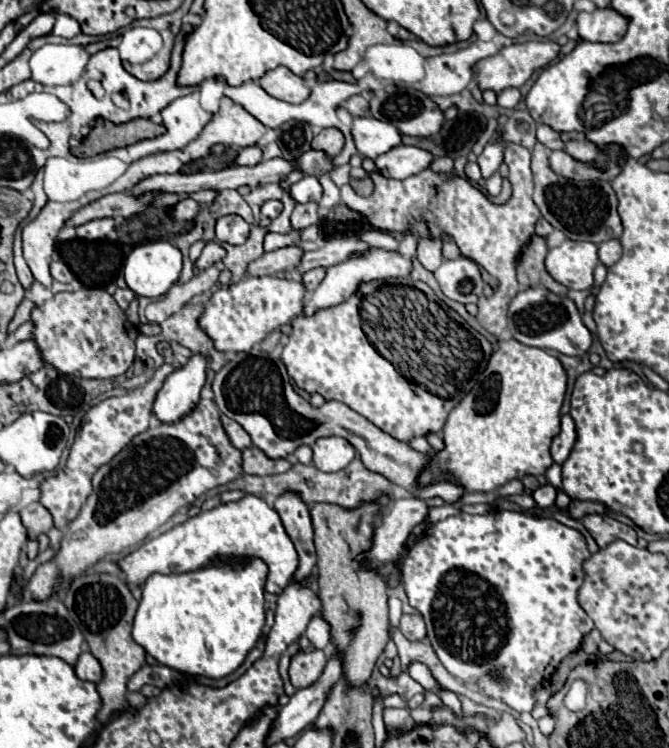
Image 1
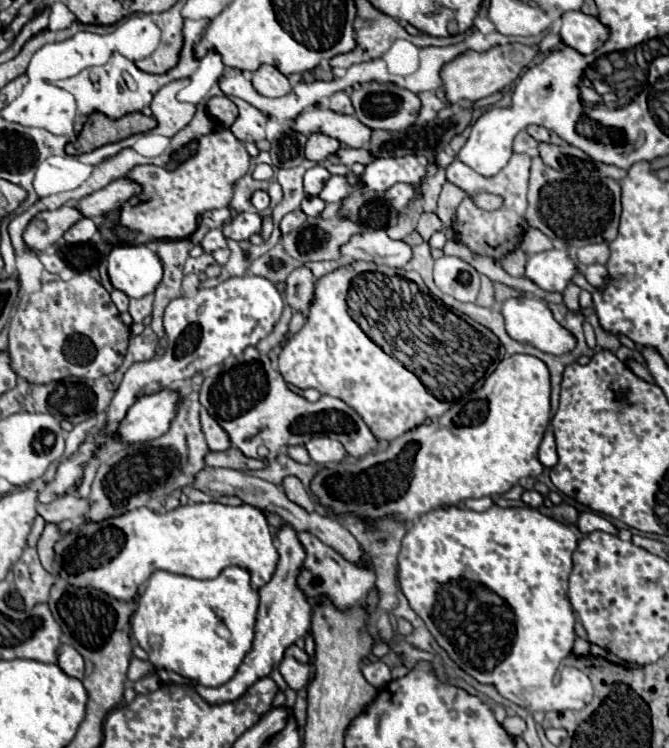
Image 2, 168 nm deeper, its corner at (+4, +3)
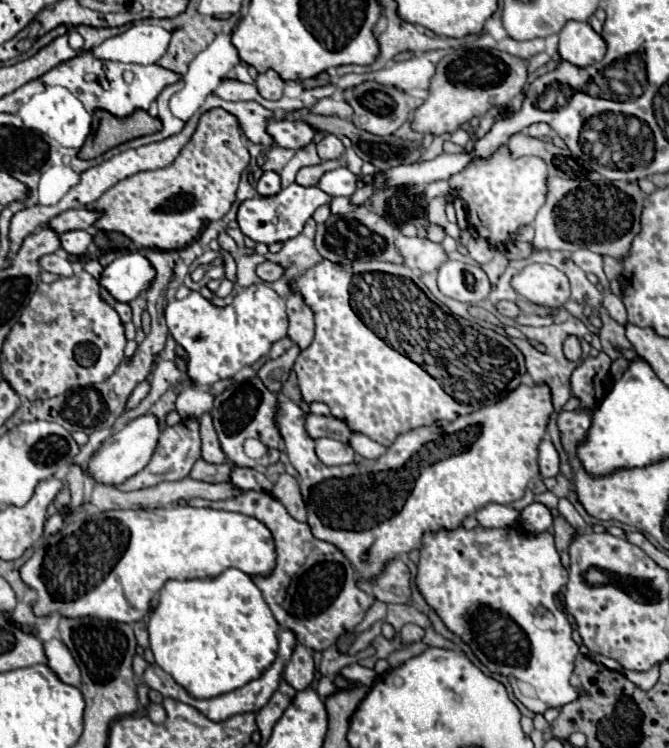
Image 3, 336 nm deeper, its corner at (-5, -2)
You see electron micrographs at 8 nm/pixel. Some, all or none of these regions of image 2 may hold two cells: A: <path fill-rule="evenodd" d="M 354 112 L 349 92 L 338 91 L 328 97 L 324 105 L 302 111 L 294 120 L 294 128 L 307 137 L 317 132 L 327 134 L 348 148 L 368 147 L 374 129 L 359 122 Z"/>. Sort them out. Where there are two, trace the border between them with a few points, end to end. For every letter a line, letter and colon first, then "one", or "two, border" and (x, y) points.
A: two, border (323, 105), (328, 106), (333, 111), (353, 115)

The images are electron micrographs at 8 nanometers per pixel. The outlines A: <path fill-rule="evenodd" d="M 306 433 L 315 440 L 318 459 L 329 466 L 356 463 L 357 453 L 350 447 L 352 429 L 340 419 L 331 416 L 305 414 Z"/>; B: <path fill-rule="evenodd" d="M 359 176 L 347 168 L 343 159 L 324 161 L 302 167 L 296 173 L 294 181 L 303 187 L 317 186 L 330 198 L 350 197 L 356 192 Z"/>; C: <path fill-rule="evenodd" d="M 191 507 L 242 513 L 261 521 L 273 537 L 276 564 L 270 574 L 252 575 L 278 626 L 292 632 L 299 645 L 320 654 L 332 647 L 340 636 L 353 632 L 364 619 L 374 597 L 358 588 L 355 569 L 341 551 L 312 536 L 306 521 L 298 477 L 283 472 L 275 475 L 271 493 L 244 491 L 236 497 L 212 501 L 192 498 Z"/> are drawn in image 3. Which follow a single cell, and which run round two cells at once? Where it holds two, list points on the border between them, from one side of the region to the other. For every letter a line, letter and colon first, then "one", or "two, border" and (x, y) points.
A: two, border (314, 439), (328, 437), (348, 443)
B: two, border (345, 166), (341, 165), (328, 170), (319, 179), (317, 185)
C: two, border (270, 494), (285, 508), (299, 521)

